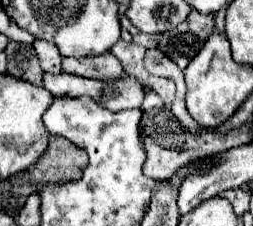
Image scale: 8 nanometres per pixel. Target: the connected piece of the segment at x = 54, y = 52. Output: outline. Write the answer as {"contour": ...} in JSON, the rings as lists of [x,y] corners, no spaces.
{"contour":[[[36,39],[32,43],[38,59],[40,59],[40,65],[46,73],[60,73],[60,53],[58,53],[58,47],[56,45],[48,45],[48,41],[42,41],[42,39]]]}

